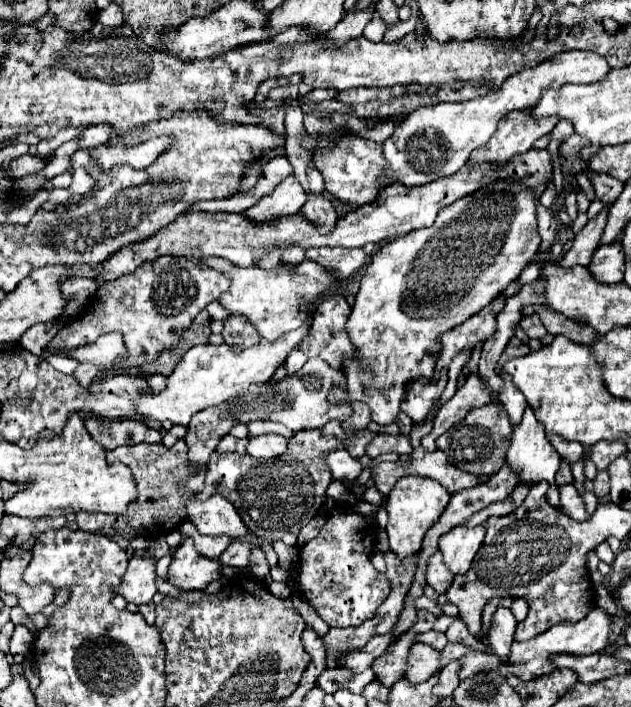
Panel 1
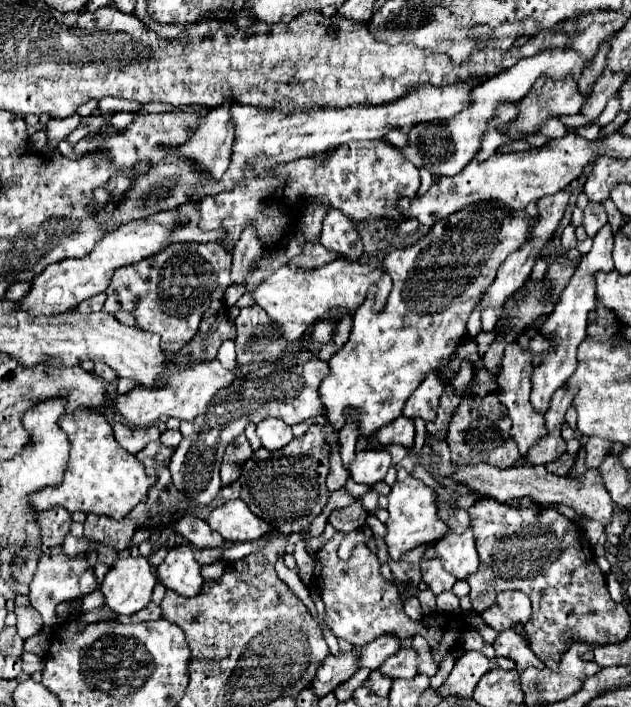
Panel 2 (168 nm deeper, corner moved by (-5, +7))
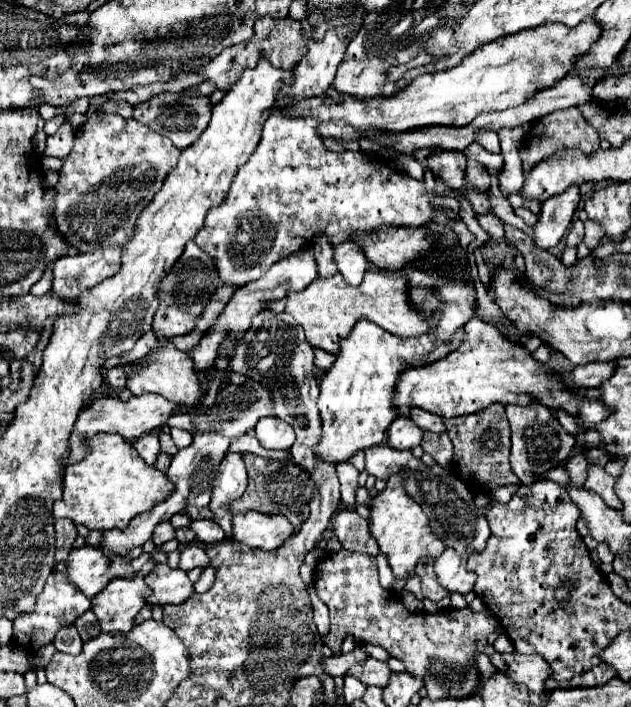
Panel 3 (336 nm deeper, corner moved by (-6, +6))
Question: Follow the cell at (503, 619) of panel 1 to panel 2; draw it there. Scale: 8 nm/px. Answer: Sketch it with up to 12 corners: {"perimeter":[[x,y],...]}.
{"perimeter":[[516,622],[500,632],[492,646],[508,656],[516,670],[542,668],[530,650],[524,626]]}

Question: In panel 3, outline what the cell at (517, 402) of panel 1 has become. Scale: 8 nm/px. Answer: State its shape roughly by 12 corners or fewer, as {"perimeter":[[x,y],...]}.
{"perimeter":[[507,405],[523,485],[567,461],[575,437],[543,405]]}

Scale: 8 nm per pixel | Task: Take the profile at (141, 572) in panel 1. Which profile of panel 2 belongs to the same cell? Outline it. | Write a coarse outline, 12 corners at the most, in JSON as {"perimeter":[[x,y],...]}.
{"perimeter":[[144,556],[120,558],[100,590],[116,614],[152,598],[156,578]]}

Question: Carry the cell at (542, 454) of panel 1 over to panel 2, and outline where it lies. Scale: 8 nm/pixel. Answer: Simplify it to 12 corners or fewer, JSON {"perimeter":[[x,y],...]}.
{"perimeter":[[610,224],[594,236],[544,334],[558,334],[534,368],[530,402],[546,414],[576,366],[596,308],[594,272],[610,272]]}

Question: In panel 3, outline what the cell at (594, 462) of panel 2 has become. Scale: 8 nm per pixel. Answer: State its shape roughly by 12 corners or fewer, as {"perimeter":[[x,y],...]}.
{"perimeter":[[585,455],[567,461],[569,485],[583,487],[589,461]]}

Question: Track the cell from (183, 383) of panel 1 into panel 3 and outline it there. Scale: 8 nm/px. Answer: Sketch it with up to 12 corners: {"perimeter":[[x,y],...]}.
{"perimeter":[[159,395],[99,397],[79,413],[67,465],[87,455],[87,439],[139,439],[179,407]]}

